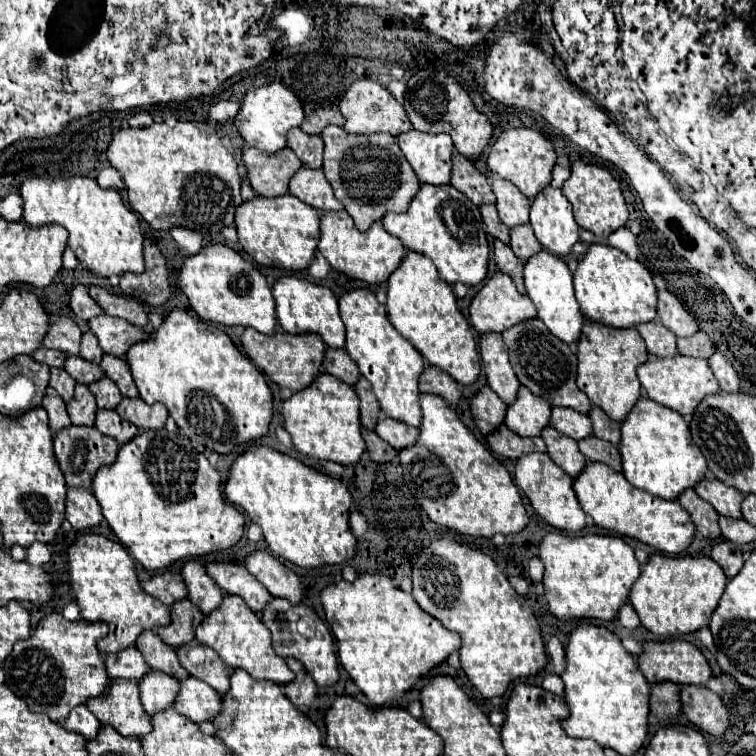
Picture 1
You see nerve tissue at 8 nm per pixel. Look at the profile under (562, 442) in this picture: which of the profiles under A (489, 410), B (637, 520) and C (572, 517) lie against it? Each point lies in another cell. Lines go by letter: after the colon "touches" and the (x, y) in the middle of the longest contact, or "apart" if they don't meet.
A: apart
B: touches (580, 470)
C: touches (559, 465)

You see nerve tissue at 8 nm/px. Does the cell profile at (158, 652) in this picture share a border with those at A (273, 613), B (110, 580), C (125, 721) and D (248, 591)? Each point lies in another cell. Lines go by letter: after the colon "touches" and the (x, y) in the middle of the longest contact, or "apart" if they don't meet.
A: apart
B: touches (141, 634)
C: apart
D: apart

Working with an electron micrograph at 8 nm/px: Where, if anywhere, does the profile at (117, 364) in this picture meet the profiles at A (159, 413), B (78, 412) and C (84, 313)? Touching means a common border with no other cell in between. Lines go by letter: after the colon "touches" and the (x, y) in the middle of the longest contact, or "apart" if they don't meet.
A: touches (130, 397)
B: apart
C: apart

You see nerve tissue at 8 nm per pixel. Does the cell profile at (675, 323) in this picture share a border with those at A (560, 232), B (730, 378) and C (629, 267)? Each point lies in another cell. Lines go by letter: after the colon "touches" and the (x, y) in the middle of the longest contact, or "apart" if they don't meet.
A: apart
B: apart
C: touches (656, 303)

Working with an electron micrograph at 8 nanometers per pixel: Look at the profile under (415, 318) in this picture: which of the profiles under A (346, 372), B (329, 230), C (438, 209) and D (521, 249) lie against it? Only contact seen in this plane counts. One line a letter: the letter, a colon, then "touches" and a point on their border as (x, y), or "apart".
A: apart
B: touches (397, 267)
C: touches (432, 263)
D: apart

